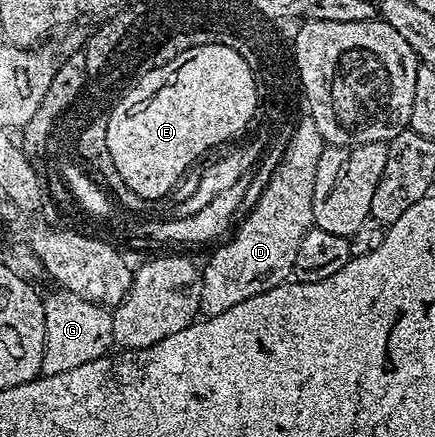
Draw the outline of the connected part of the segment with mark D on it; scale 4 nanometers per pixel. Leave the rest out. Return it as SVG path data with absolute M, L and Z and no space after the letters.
M311 118L303 119L295 121L272 177L265 182L248 217L239 221L240 229L238 224L231 233L232 240L225 239L209 258L208 265L203 265L200 311L205 317L222 314L230 306L246 302L246 298L289 283L298 246L302 246L302 238L314 226L314 174L318 174L318 158L326 147L318 126L314 126Z

